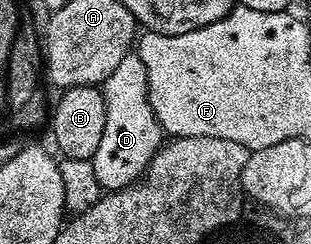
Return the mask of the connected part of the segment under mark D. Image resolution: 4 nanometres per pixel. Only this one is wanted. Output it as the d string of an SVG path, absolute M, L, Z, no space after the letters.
M138 53L127 54L101 89L105 100L105 129L90 161L102 189L114 192L134 185L143 176L165 135L148 100L148 72Z

